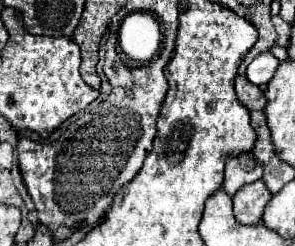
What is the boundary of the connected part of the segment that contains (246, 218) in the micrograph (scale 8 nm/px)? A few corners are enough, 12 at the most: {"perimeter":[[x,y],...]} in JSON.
{"perimeter":[[263,181],[243,185],[233,195],[235,219],[261,223],[271,191]]}

